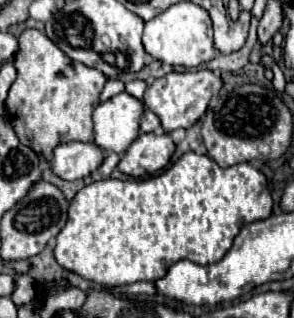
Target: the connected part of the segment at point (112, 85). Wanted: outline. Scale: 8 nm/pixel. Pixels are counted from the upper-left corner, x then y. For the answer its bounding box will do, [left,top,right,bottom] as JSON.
[101,80,125,102]

